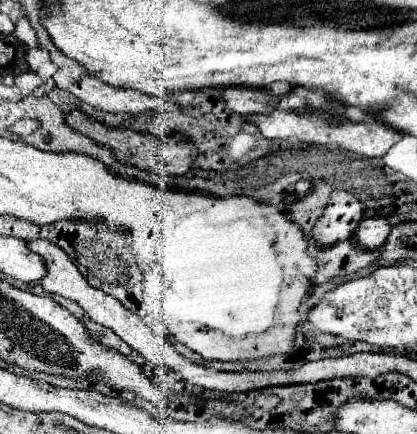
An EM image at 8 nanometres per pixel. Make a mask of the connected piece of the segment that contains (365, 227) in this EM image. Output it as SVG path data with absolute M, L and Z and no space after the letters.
M384 217L362 219L362 223L356 229L356 241L364 249L378 249L386 241L390 229L392 227L390 227L390 223Z

